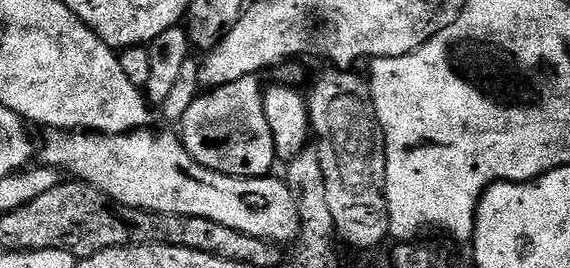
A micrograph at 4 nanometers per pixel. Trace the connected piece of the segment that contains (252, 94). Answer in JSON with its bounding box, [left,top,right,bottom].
[179,75,277,179]

